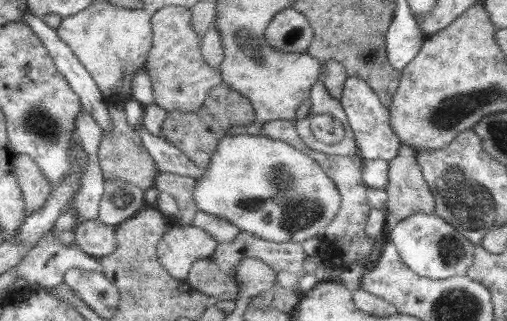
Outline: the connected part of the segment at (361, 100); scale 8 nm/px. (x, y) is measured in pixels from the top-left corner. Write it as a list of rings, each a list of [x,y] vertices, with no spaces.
[[[349,77],[338,99],[345,110],[350,129],[355,137],[358,155],[362,159],[383,159],[391,161],[399,151],[400,142],[397,134],[390,126],[390,113],[379,99],[379,96],[367,85],[367,82],[357,78]]]

